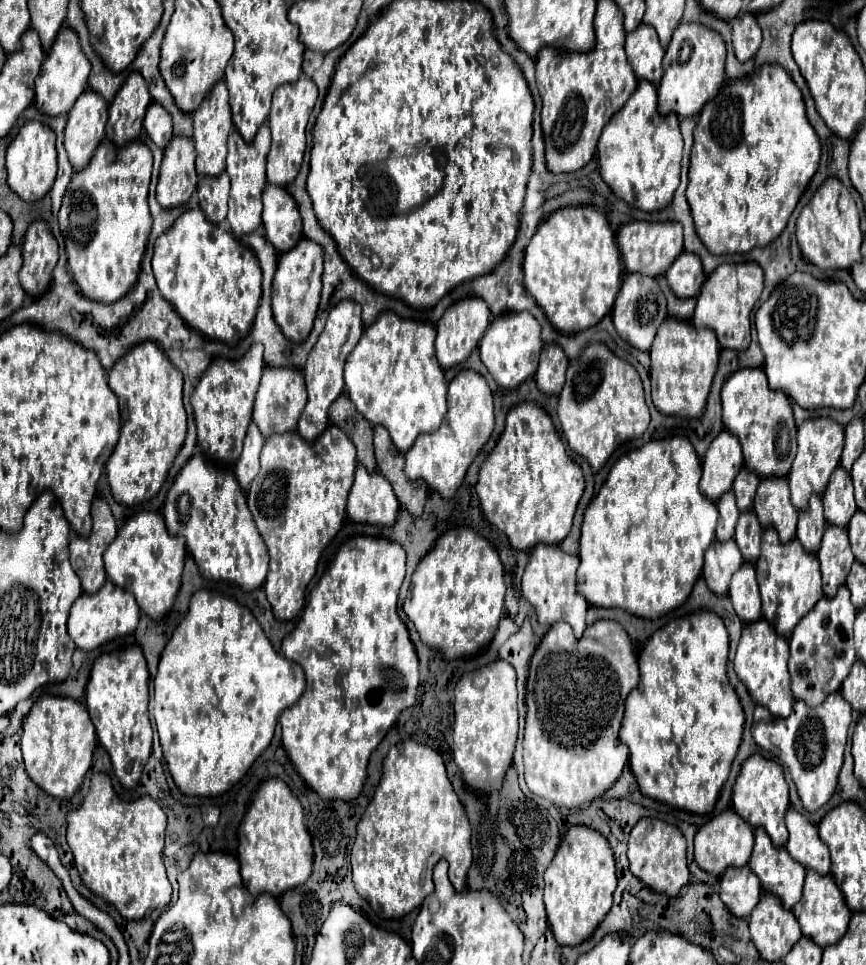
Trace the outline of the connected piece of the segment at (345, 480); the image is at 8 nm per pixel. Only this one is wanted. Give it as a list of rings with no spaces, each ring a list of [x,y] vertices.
[[[335,425],[315,443],[307,443],[295,431],[271,435],[265,441],[261,471],[247,491],[247,505],[271,555],[263,587],[277,619],[289,621],[299,615],[305,603],[307,583],[315,575],[319,557],[343,525],[355,467],[355,447]]]

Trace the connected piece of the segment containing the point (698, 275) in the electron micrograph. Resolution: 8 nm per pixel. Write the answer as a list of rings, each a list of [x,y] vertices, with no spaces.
[[[685,251],[675,259],[675,263],[665,273],[665,277],[667,277],[671,291],[679,299],[689,299],[699,293],[701,283],[705,281],[705,271],[701,267],[701,259]]]

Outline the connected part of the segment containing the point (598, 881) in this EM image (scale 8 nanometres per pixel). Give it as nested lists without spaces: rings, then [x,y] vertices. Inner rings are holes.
[[[571,827],[545,871],[545,909],[555,941],[575,947],[589,939],[609,913],[615,887],[615,859],[607,839],[589,827]]]

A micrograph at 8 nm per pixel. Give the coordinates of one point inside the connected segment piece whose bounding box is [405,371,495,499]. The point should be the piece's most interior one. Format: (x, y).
(441, 458)

